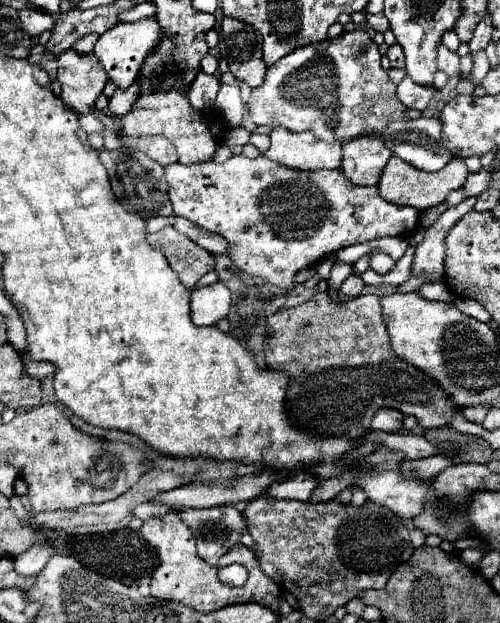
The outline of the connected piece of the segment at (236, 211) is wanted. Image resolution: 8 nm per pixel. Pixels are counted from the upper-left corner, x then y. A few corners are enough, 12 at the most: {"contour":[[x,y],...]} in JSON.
{"contour":[[234,155],[166,167],[178,217],[280,289],[420,209]]}

